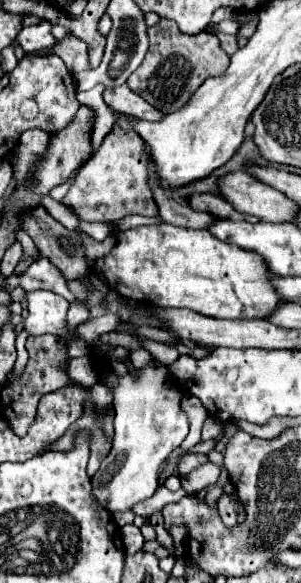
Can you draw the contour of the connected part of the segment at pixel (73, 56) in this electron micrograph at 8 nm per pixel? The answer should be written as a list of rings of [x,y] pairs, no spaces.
[[[69,36],[65,40],[61,40],[55,48],[55,54],[59,54],[65,62],[65,66],[69,68],[69,72],[83,72],[83,70],[91,70],[89,64],[89,56],[87,56],[87,44],[75,36]]]

